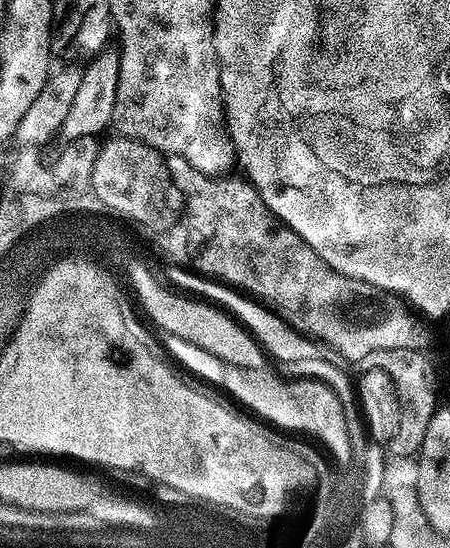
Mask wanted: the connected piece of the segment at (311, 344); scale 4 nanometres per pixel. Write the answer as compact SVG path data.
M168 265L166 281L173 285L176 289L191 293L192 295L204 298L206 301L221 307L227 311L237 322L241 323L253 335L255 340L261 344L263 350L273 359L277 358L278 363L295 363L299 360L315 361L320 360L327 364L333 365L340 372L346 371L351 362L345 359L340 351L333 350L328 344L320 344L318 341L312 340L303 333L291 328L288 324L280 319L277 326L273 326L271 317L275 314L270 309L266 309L258 301L247 297L244 293L237 291L230 285L221 284L218 281L208 280L196 273L183 269L179 265Z

